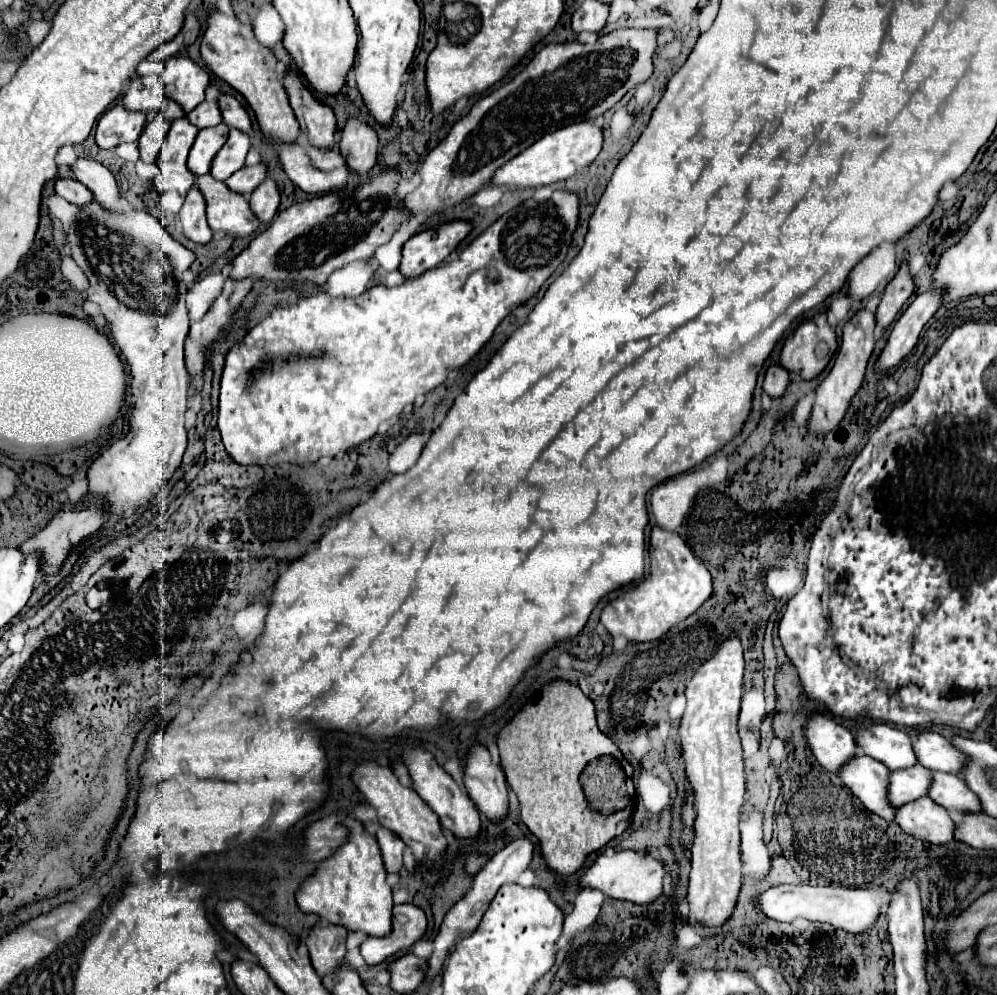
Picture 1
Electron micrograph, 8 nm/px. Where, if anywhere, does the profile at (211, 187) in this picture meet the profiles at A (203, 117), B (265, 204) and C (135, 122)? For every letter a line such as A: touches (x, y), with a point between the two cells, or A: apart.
A: apart
B: touches (252, 211)
C: apart

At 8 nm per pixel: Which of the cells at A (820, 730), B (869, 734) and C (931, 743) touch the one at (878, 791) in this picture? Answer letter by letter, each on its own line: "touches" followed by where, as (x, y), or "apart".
A: touches (847, 761)
B: touches (876, 759)
C: apart

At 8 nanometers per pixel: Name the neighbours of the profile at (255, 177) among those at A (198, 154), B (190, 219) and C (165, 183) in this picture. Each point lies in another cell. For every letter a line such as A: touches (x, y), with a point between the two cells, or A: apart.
A: apart
B: apart
C: apart

